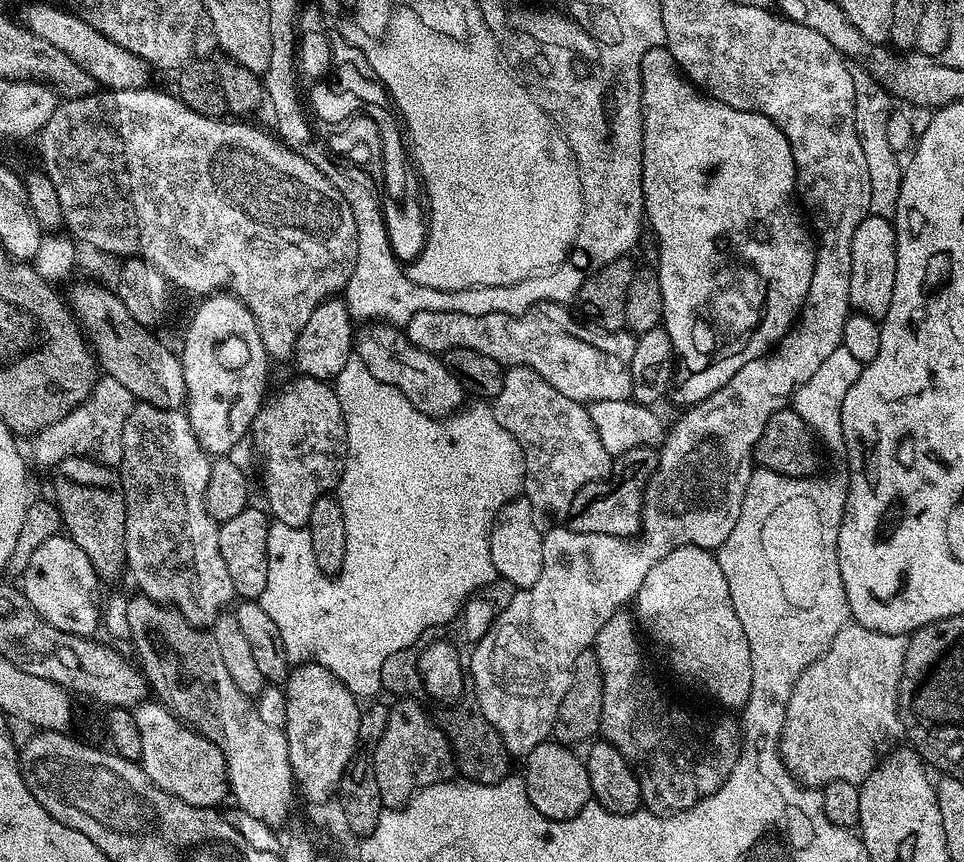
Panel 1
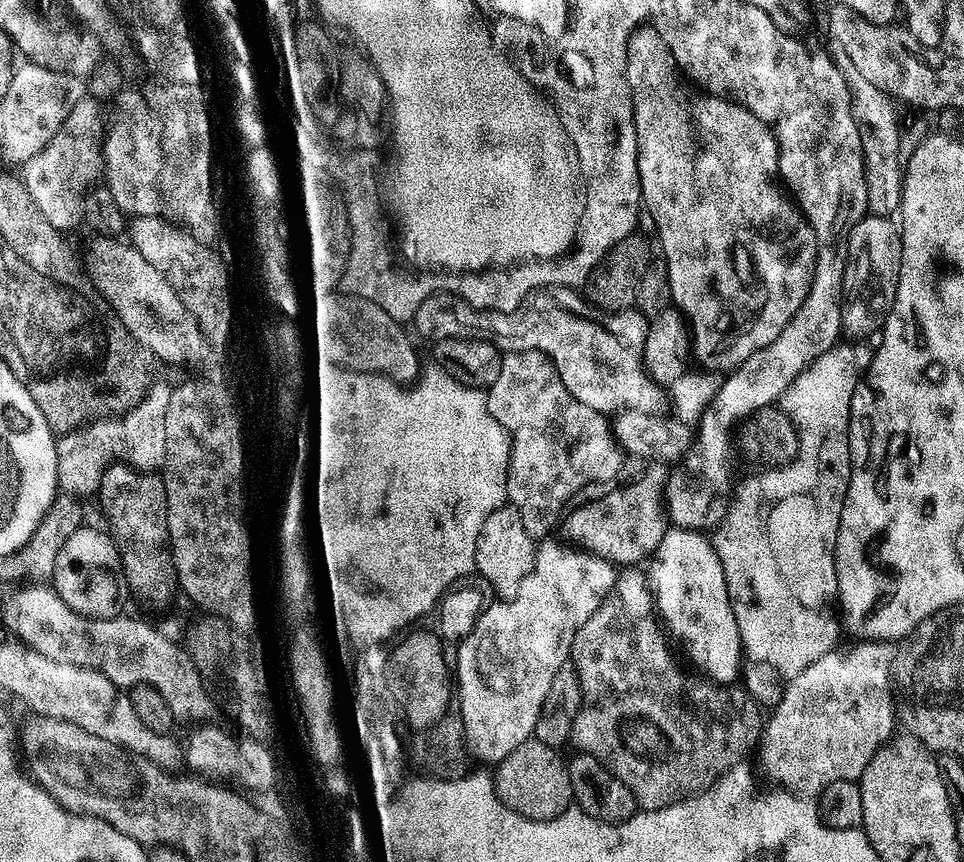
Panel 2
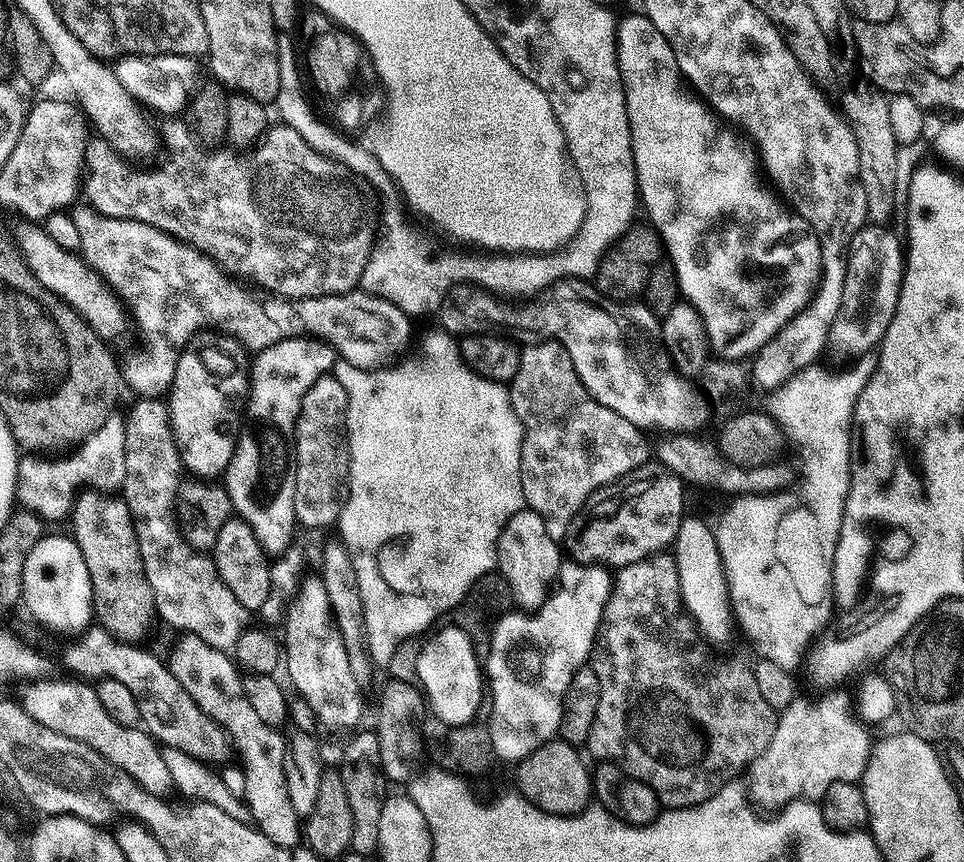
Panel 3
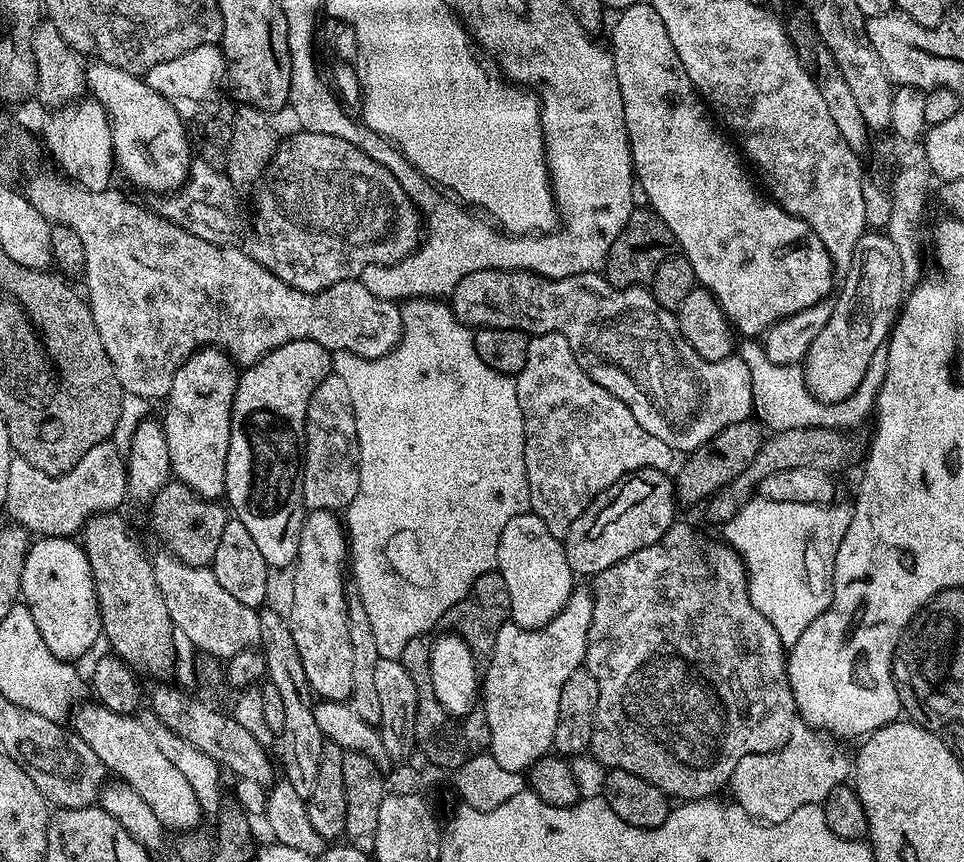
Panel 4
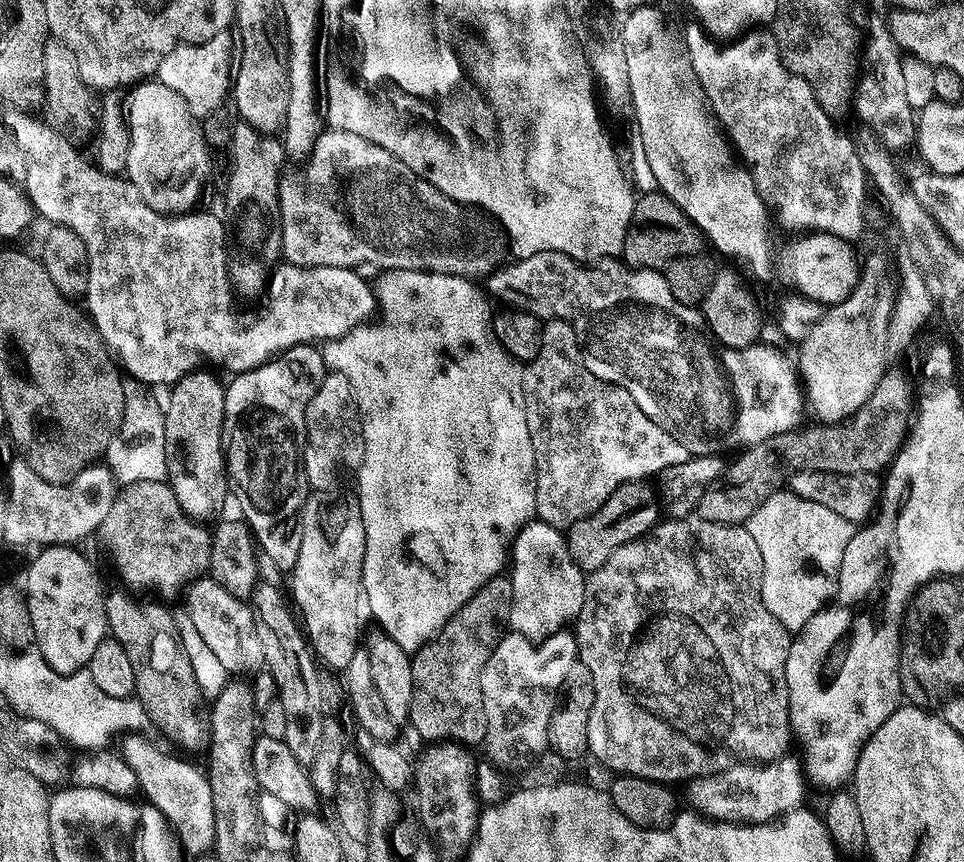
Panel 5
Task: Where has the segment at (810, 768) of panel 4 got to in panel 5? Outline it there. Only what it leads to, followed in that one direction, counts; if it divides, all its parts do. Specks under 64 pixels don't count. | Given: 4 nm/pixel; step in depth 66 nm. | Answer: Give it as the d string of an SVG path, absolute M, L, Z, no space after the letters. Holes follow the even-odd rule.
M785 754L779 760L736 764L713 776L693 776L687 784L688 800L693 804L689 805L699 815L713 822L767 824L805 803L806 772L799 759L796 761L792 754Z

